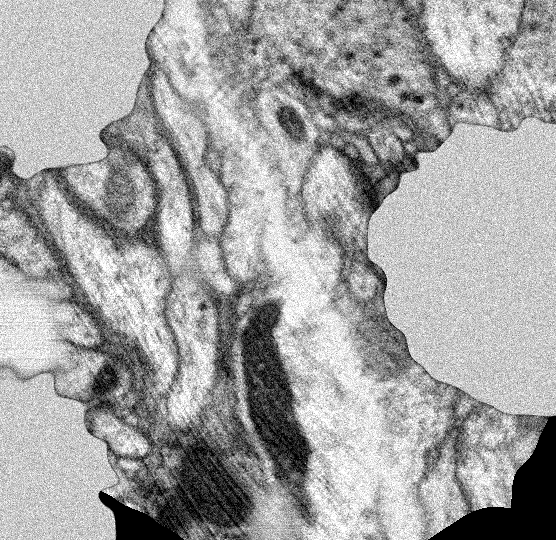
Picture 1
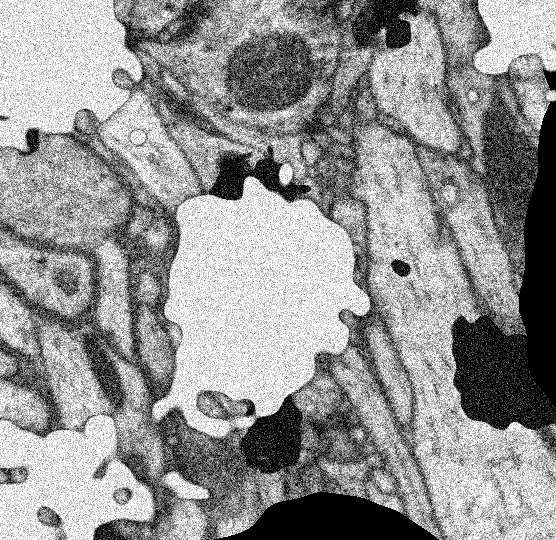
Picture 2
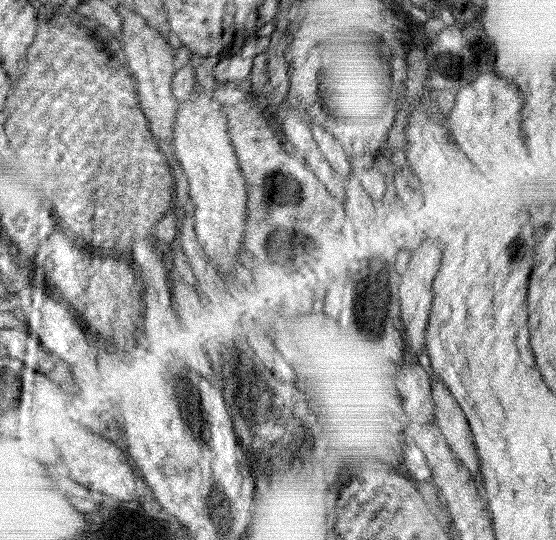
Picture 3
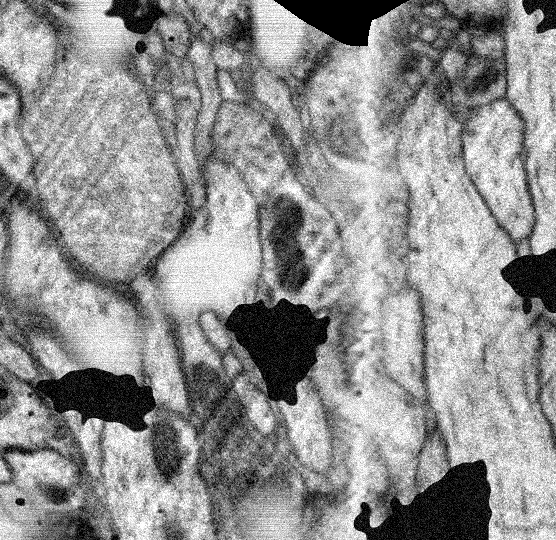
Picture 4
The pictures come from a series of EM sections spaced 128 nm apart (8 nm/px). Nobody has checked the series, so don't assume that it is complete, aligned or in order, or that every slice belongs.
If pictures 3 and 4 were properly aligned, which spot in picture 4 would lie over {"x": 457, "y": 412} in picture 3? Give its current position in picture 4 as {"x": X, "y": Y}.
{"x": 442, "y": 426}

